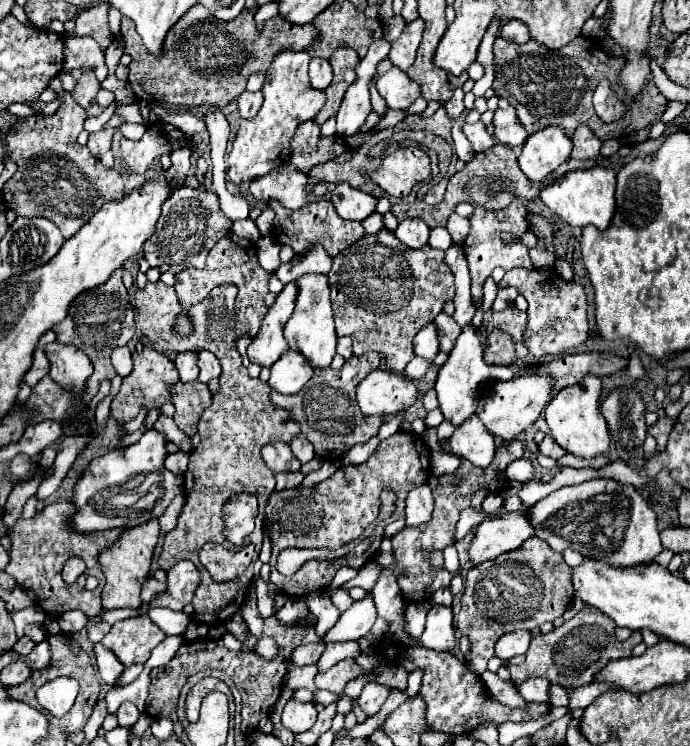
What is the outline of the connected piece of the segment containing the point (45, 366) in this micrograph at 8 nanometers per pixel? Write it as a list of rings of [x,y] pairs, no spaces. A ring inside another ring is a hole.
[[[37,347],[35,353],[33,353],[33,365],[27,371],[27,375],[25,375],[25,383],[29,387],[35,387],[39,383],[39,379],[43,379],[47,373],[49,373],[49,361],[47,361],[43,349]]]

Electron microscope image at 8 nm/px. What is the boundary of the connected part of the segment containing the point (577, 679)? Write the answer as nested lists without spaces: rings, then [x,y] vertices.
[[[587,605],[583,611],[579,611],[573,619],[565,621],[561,627],[555,627],[547,635],[535,635],[531,639],[529,651],[525,655],[525,661],[521,665],[507,665],[511,677],[515,683],[525,681],[529,677],[545,677],[555,685],[561,687],[581,687],[589,685],[593,681],[593,675],[609,661],[609,659],[621,659],[629,657],[631,649],[643,641],[639,631],[633,631],[631,639],[625,643],[615,641],[615,625],[611,617],[605,617],[599,609],[593,609]]]

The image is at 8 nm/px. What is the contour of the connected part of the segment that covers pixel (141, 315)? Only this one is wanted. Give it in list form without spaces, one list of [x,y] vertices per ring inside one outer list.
[[[163,281],[147,283],[145,289],[135,293],[135,309],[135,325],[139,333],[151,343],[161,345],[165,349],[163,353],[179,353],[175,349],[177,337],[171,333],[173,321],[181,311],[175,289],[167,287]]]

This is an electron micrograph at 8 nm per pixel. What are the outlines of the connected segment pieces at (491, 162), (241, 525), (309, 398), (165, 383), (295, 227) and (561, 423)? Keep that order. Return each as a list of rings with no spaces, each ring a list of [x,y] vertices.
[[[495,143],[493,147],[489,147],[483,153],[477,153],[473,161],[465,163],[465,169],[457,171],[453,175],[453,179],[447,185],[445,191],[445,199],[439,205],[425,205],[423,201],[415,201],[415,203],[397,203],[391,205],[391,213],[397,217],[397,221],[403,221],[407,217],[421,217],[423,221],[427,221],[429,227],[445,227],[449,215],[455,211],[455,205],[461,201],[467,201],[475,207],[487,207],[487,209],[505,209],[513,197],[519,199],[537,199],[543,183],[531,183],[527,177],[519,177],[521,171],[517,163],[517,157],[511,147]]]
[[[237,493],[225,501],[225,539],[237,547],[243,545],[243,539],[253,533],[257,517],[257,497],[253,493]]]
[[[377,353],[367,355],[353,355],[345,361],[345,365],[339,371],[333,371],[331,367],[315,369],[315,375],[307,381],[307,385],[295,393],[295,395],[281,395],[277,391],[271,393],[273,405],[285,409],[291,413],[291,417],[301,425],[301,433],[313,443],[317,457],[321,459],[339,459],[345,455],[353,445],[367,443],[371,437],[377,435],[381,417],[365,417],[355,401],[355,387],[357,383],[379,367],[381,357]]]
[[[145,347],[141,353],[133,353],[133,371],[123,377],[119,393],[111,401],[111,415],[117,423],[133,421],[141,409],[161,409],[165,403],[171,403],[171,387],[179,381],[175,363],[153,347]]]
[[[317,199],[311,201],[309,205],[301,207],[301,209],[285,209],[283,205],[279,205],[277,201],[271,201],[269,207],[275,211],[275,219],[273,219],[273,229],[271,229],[271,237],[277,239],[279,243],[287,243],[295,249],[295,253],[303,253],[305,249],[313,247],[315,243],[321,243],[325,247],[325,251],[335,257],[339,255],[345,247],[349,247],[351,243],[355,243],[359,237],[365,235],[363,227],[359,221],[345,221],[337,215],[335,207],[331,205],[331,201],[327,199]]]
[[[585,377],[581,383],[573,387],[561,389],[545,407],[545,421],[553,439],[571,455],[581,459],[593,459],[609,449],[611,437],[607,431],[607,423],[599,413],[601,401],[601,379],[599,377]]]

